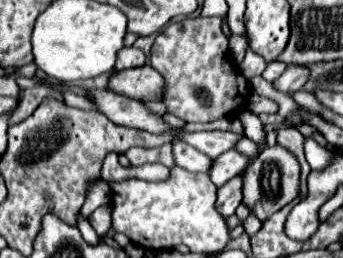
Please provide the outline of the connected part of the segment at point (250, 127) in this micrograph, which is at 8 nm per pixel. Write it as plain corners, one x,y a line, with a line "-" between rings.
246,109
246,111
242,111
242,113
238,115
238,119
242,121
244,135
246,135
248,139
252,139
252,141
256,141
256,143
262,143
262,141
264,141
266,133
262,131
262,123
260,123
260,119
258,119
256,113
252,113
250,109

